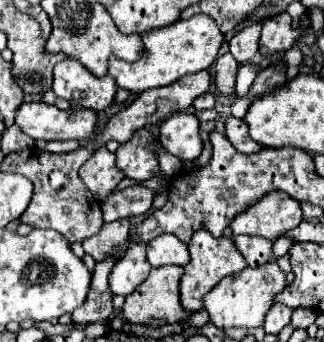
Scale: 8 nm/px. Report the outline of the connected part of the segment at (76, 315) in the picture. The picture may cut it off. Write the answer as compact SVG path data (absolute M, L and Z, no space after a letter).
M107 259L107 263L95 265L87 301L83 303L83 307L77 307L71 313L73 323L85 325L85 323L93 323L93 321L109 321L113 317L113 305L111 305L113 295L109 293L109 285L107 285L107 277L111 273L113 263L115 263L115 259Z

